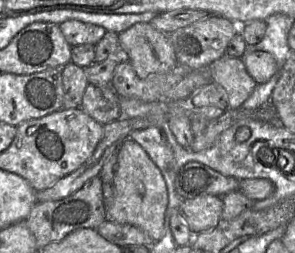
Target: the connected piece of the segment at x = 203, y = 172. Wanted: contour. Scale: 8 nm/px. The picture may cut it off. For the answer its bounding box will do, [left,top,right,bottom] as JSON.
[175,162,240,199]

